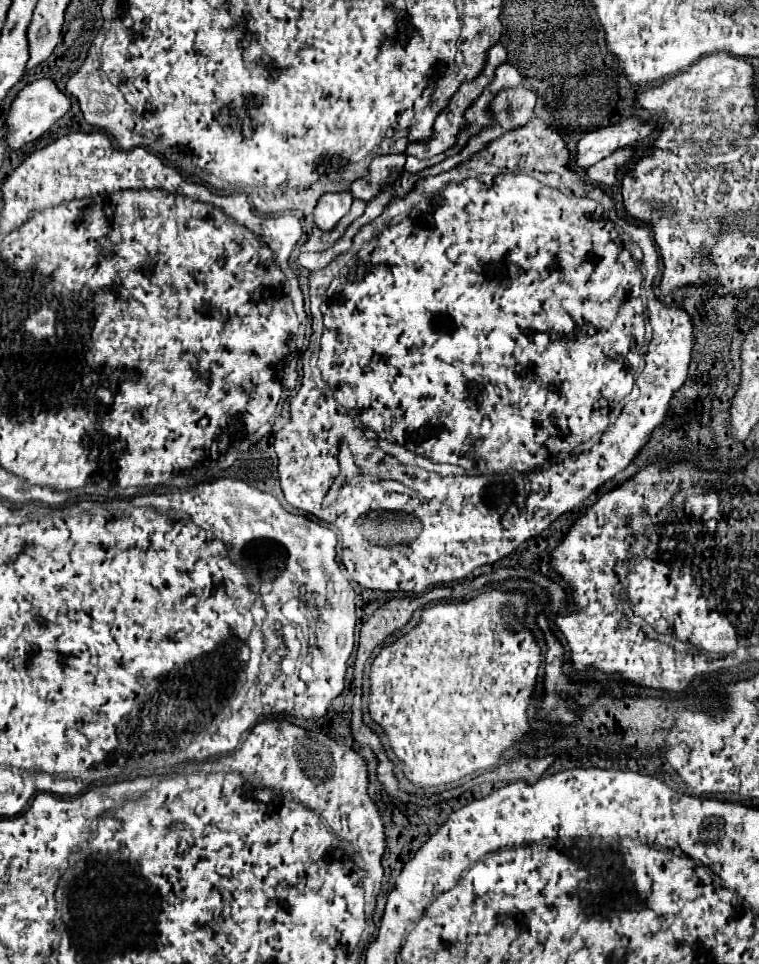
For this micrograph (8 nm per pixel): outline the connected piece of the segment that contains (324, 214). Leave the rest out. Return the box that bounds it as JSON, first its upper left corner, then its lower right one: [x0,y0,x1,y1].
[315,192,351,230]

